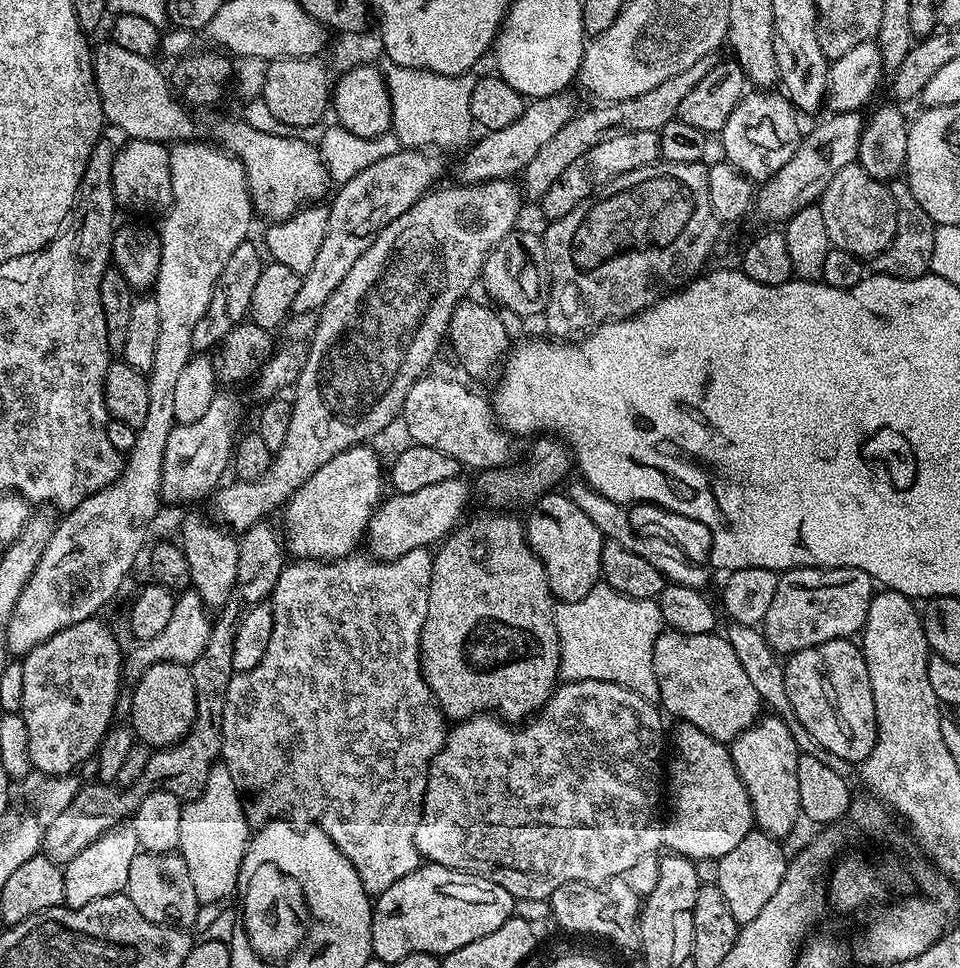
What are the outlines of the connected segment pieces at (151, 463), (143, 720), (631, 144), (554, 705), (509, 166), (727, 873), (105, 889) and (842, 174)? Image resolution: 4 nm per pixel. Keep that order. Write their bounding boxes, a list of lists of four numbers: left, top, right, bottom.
[[8,142,254,657],[130,660,196,750],[538,132,660,221],[414,680,666,900],[459,91,578,184],[718,830,789,926],[63,826,138,908],[818,162,896,258]]

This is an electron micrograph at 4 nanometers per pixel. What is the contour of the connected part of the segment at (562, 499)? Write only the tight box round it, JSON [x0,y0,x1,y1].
[526,490,605,602]

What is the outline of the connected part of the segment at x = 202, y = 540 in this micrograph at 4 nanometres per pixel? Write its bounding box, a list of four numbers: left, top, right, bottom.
[179,512,240,610]

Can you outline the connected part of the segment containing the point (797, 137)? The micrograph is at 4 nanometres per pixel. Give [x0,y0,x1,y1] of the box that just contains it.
[718,90,802,182]

